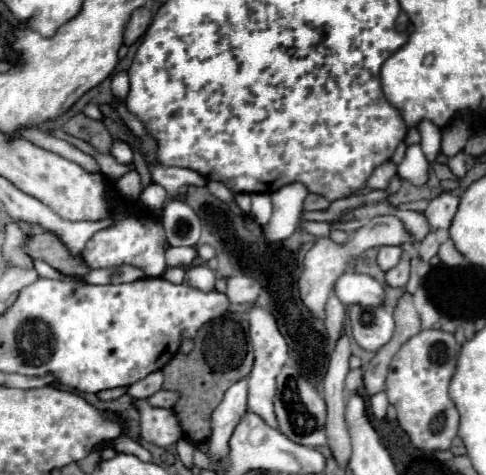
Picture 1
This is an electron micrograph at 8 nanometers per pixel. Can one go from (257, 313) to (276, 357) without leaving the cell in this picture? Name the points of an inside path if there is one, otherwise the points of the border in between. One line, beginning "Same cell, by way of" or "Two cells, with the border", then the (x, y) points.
Same cell, by way of (281, 348)

